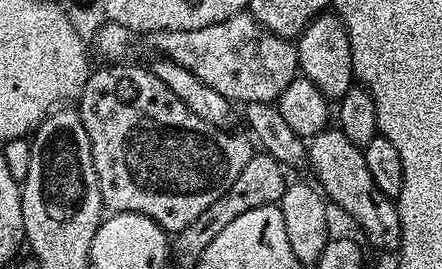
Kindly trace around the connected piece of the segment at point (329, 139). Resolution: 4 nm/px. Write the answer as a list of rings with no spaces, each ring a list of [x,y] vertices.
[[[337,128],[321,130],[315,138],[309,139],[306,156],[309,169],[314,169],[317,185],[323,195],[331,203],[334,202],[366,233],[365,241],[378,250],[397,251],[402,241],[400,232],[400,216],[395,199],[384,196],[380,188],[376,188],[376,180],[368,172],[368,163],[362,155],[363,147],[352,144],[348,136]]]

